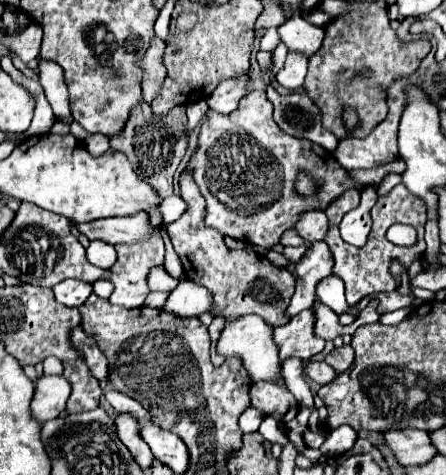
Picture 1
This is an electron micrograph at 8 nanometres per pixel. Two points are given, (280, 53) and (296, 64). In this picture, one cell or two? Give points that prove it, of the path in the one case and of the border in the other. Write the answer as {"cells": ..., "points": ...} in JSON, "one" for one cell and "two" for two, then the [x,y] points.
{"cells":"two","points":[[275,84],[277,73],[279,73],[279,71],[281,71],[281,69],[284,67],[288,52]]}

